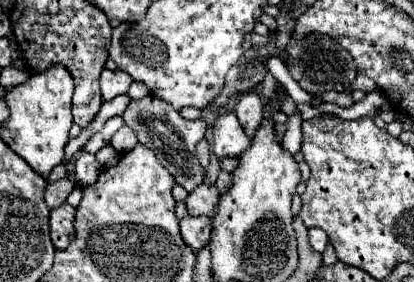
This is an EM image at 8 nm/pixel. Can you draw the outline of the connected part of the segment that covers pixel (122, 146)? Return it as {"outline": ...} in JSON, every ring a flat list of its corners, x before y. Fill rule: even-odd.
{"outline":[[123,126,111,138,111,146,117,152,129,152,129,150,133,150,133,146,137,146,137,136,133,134,133,130,129,130,127,126]]}

